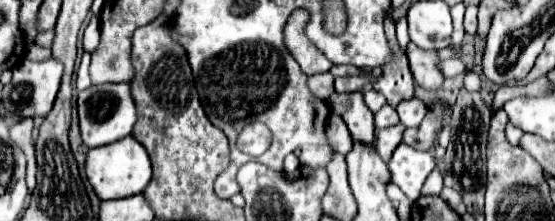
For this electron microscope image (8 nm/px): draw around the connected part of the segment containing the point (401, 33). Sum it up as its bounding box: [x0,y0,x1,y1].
[396,16,410,52]

